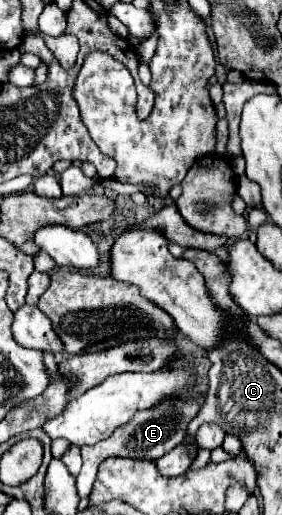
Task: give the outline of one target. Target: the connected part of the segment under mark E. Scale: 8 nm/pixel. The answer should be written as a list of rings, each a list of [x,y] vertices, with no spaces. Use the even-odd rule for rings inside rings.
[[[194,396],[190,398],[178,398],[178,402],[162,402],[162,406],[154,406],[154,410],[144,410],[142,414],[134,414],[134,420],[130,420],[126,426],[120,426],[110,438],[94,444],[94,446],[82,446],[82,460],[84,468],[80,470],[76,478],[76,490],[80,498],[86,498],[92,490],[92,482],[96,480],[98,464],[108,456],[128,456],[128,458],[146,458],[146,460],[158,460],[166,452],[170,452],[174,446],[178,446],[186,436],[186,426],[190,420],[196,418],[200,410],[200,404]]]

